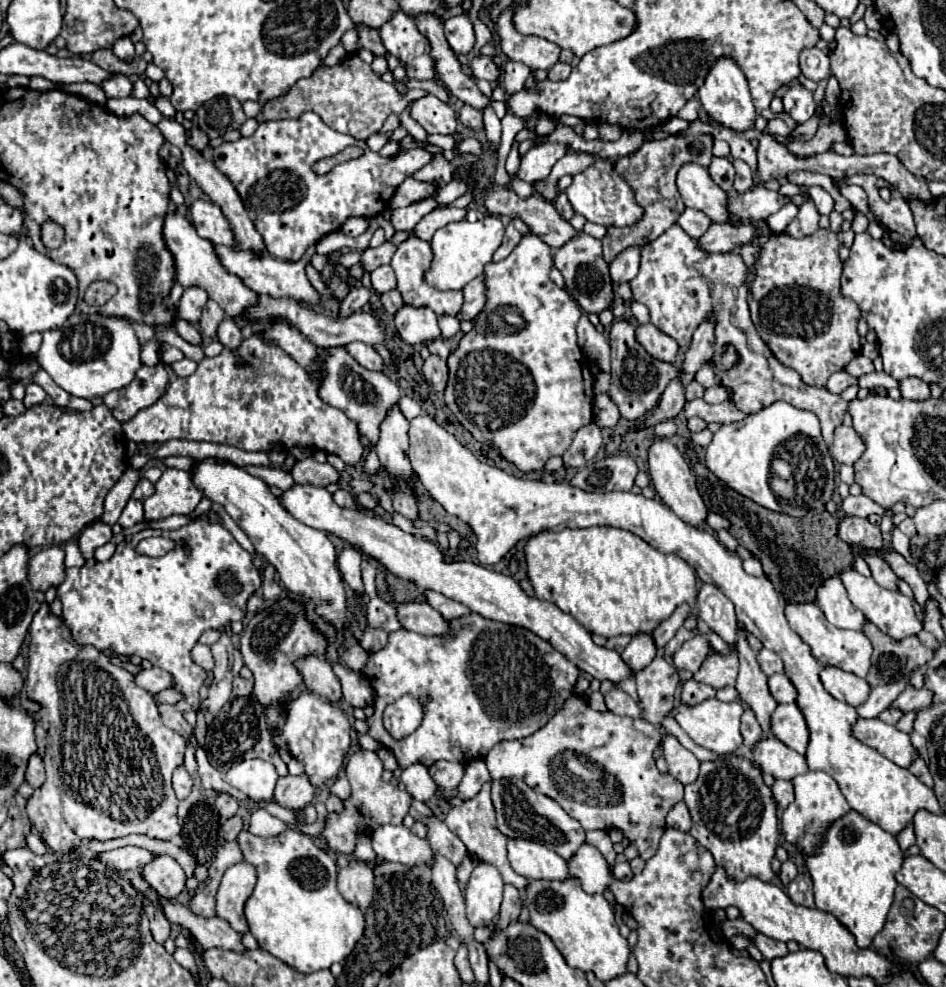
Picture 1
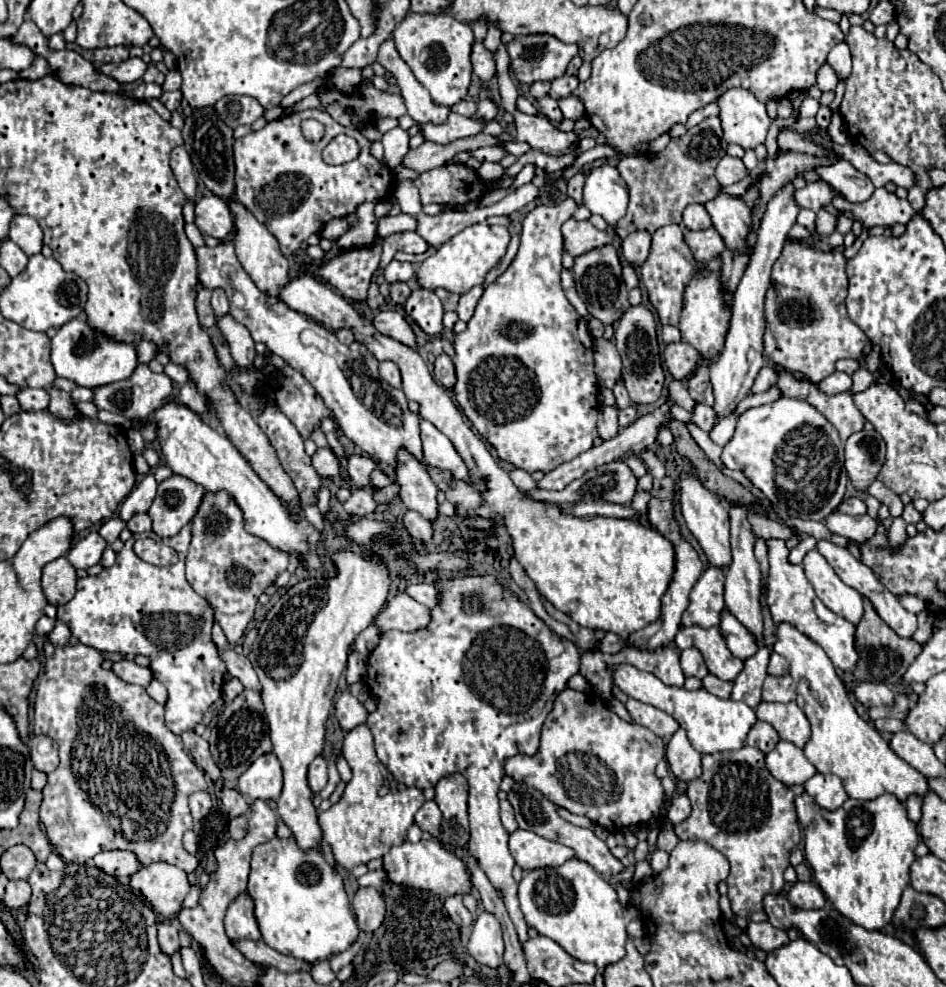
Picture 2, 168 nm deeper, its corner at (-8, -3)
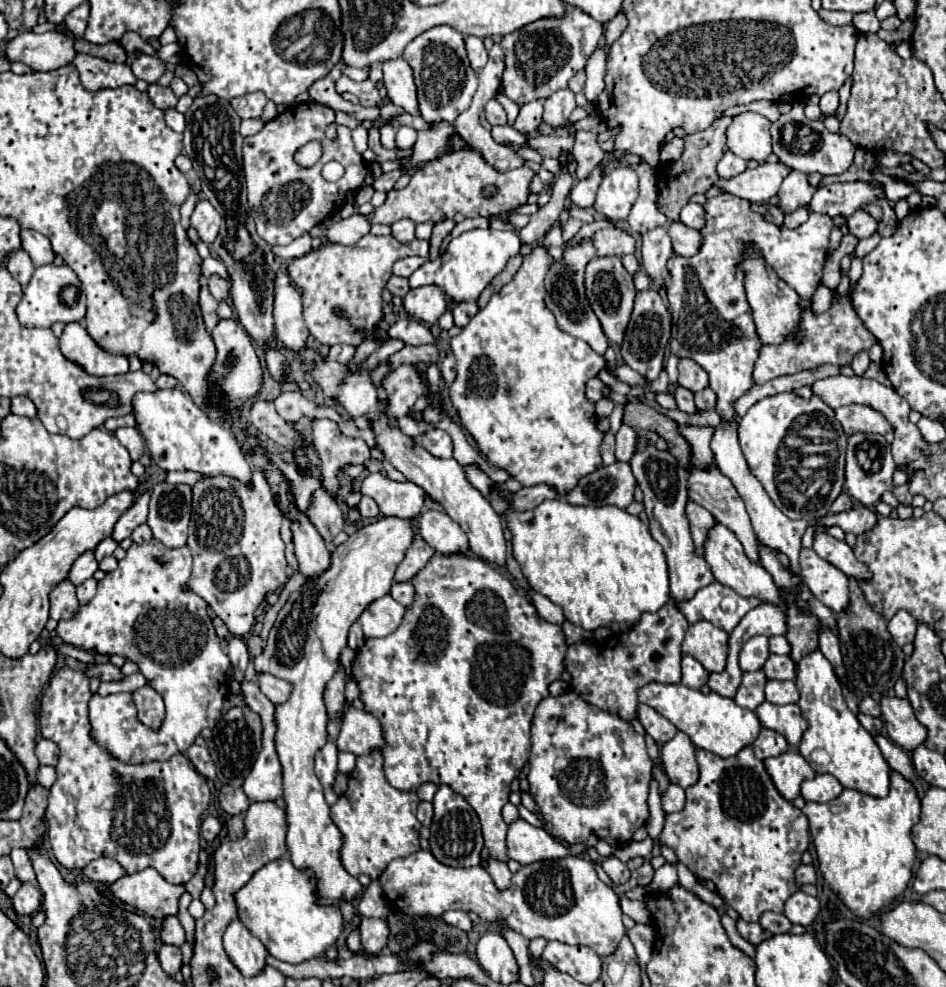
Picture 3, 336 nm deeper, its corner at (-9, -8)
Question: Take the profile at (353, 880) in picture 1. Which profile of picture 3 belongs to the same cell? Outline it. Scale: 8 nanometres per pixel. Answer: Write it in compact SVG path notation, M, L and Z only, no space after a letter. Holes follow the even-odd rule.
M361 916L359 932L361 932L361 948L363 948L363 952L379 954L385 948L385 944L387 944L389 926L381 918Z

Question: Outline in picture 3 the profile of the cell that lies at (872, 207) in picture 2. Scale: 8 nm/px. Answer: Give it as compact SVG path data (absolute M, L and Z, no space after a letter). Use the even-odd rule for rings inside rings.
M859 208L859 210L855 210L851 216L849 216L849 232L853 234L853 236L857 236L859 240L861 238L869 238L871 234L875 234L877 232L877 220L869 214L869 212L865 212L863 208Z

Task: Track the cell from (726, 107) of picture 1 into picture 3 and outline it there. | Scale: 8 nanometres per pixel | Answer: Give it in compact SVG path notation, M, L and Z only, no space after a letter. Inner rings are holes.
M741 112L733 116L727 128L727 146L731 152L745 160L757 160L759 164L771 154L771 122L757 112Z

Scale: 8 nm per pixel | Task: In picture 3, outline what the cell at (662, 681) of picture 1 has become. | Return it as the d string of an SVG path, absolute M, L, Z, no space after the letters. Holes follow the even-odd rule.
M667 602L655 614L643 614L639 624L623 638L615 636L605 642L573 644L567 650L565 666L571 672L573 690L589 704L607 710L623 720L637 718L637 690L649 682L681 682L681 642L687 632L685 616Z

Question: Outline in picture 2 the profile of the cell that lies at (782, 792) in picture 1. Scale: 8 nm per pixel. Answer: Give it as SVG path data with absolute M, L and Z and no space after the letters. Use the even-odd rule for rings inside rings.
M802 793L796 797L798 821L804 829L806 861L824 895L850 921L864 929L882 929L890 923L904 887L910 881L910 865L920 833L908 819L906 805L892 793L884 793L870 801L848 797L836 811L818 807L818 803Z

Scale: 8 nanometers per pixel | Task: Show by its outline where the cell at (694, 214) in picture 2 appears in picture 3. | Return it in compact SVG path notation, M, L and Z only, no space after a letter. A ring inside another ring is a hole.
M689 202L683 212L681 212L681 222L689 228L695 228L695 230L701 230L703 224L707 222L707 216L705 216L705 208L701 204L695 204L695 202Z

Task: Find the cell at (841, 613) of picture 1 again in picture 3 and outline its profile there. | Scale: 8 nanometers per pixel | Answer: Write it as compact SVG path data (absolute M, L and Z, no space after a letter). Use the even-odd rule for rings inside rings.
M803 548L801 550L801 572L803 580L807 582L809 590L815 598L819 598L825 606L829 606L833 612L843 612L849 600L849 578L837 570L827 560L819 558L813 550Z

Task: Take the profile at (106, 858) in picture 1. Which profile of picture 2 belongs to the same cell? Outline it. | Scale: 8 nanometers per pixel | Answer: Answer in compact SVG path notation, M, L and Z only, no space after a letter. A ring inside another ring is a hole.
M102 851L94 857L94 865L112 877L130 877L140 869L136 855L130 855L130 851Z

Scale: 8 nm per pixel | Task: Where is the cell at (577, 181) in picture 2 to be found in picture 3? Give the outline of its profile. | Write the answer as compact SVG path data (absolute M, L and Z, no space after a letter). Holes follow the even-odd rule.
M577 130L575 132L575 144L573 144L573 160L577 162L577 180L585 180L597 164L601 164L605 158L605 152L597 144L597 134Z

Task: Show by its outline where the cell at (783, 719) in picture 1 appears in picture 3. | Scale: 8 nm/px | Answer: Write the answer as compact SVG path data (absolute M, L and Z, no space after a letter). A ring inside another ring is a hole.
M763 702L755 710L755 714L757 714L761 726L783 734L791 746L797 746L803 732L807 730L807 720L803 718L801 708L797 704L777 706L771 702Z

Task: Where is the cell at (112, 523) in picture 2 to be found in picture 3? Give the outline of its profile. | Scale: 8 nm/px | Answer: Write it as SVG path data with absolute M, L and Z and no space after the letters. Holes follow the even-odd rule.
M111 536L105 538L105 540L101 540L101 542L97 544L97 548L95 548L95 556L97 556L97 560L103 560L105 556L111 556L115 548L117 548L117 542L115 542Z

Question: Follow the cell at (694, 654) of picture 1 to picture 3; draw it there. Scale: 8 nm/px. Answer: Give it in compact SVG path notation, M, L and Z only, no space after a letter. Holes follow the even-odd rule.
M683 656L683 680L681 684L683 686L689 686L689 688L695 688L699 690L701 686L707 684L709 680L709 672L703 668L703 664L699 660L695 660L693 656Z

